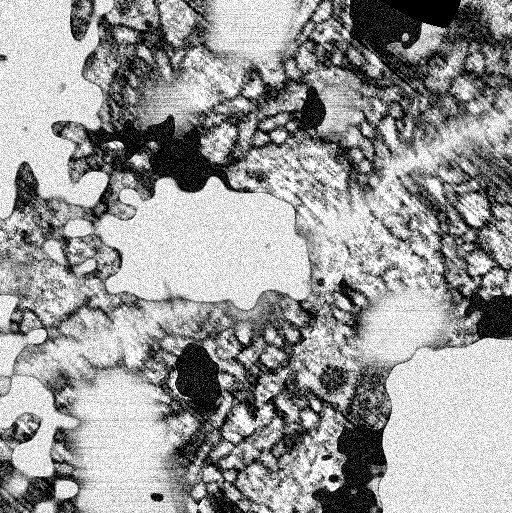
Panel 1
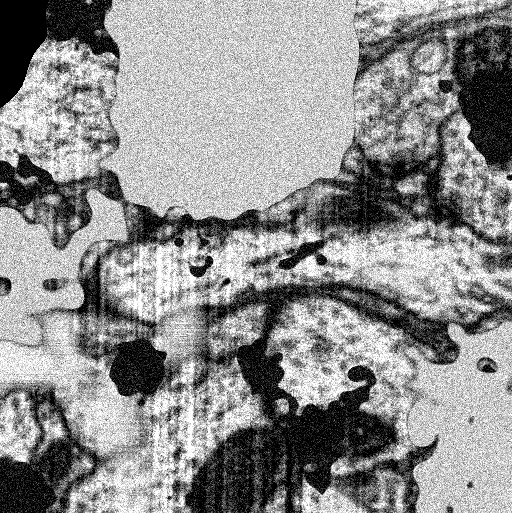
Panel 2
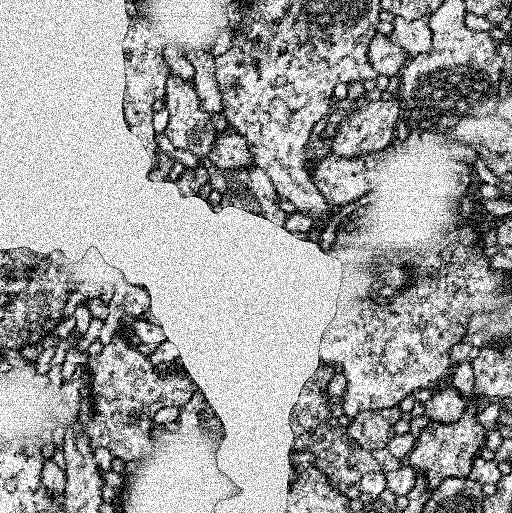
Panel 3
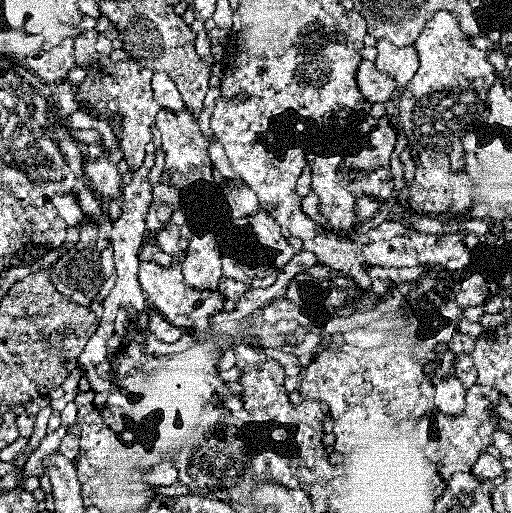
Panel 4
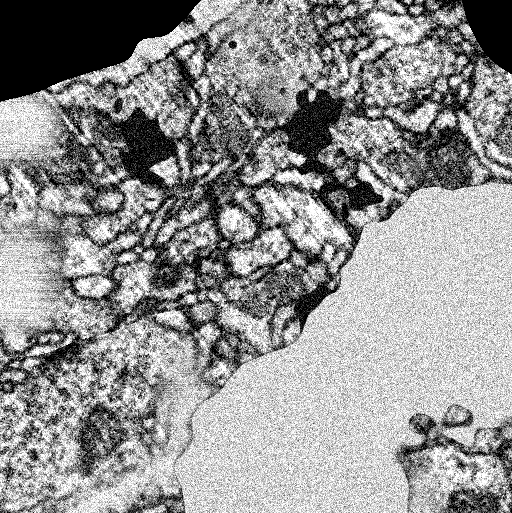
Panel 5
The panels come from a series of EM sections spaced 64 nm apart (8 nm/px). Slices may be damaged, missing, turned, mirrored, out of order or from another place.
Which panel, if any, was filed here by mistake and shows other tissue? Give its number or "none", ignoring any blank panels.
2

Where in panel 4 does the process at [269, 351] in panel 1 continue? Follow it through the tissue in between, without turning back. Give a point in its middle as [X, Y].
[268, 337]

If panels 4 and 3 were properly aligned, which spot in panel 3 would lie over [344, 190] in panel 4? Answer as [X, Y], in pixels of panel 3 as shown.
[346, 163]

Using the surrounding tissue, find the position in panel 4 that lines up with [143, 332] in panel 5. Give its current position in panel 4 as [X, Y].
[241, 153]

